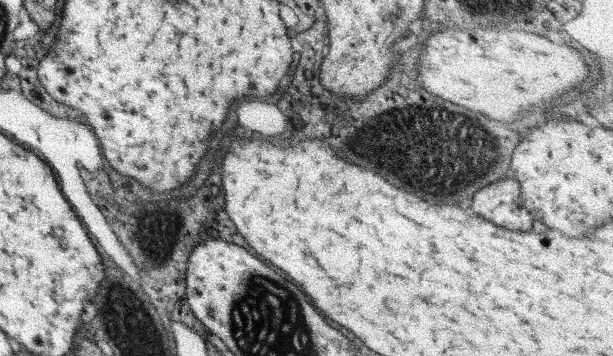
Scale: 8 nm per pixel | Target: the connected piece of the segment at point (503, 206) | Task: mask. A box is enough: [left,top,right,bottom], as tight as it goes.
[471,179,533,230]

